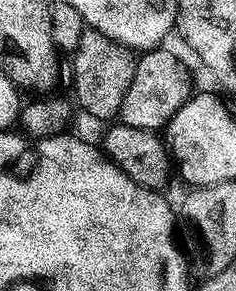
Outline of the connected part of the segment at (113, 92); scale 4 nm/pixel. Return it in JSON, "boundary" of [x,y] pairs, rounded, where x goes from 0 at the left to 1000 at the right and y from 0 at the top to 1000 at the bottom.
{"boundary":[[[364,100],[339,148],[305,179],[314,199],[314,326],[331,354],[398,409],[504,405],[525,361],[525,320],[559,292],[576,251],[576,189],[555,165],[441,127],[441,113]]]}

